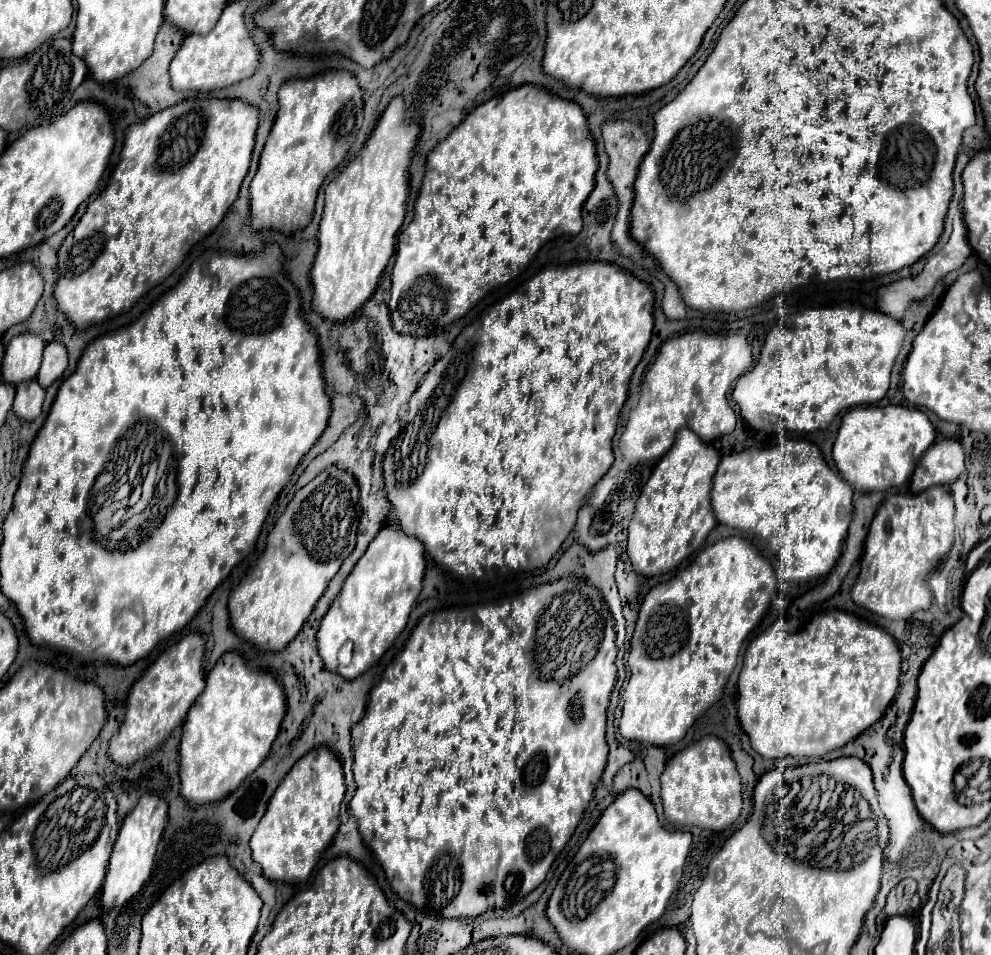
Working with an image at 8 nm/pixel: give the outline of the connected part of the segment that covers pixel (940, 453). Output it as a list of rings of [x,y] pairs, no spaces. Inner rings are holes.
[[[954,438],[938,440],[926,450],[926,456],[918,460],[910,490],[918,494],[936,484],[952,484],[954,480],[958,480],[964,468],[966,456],[960,442]]]

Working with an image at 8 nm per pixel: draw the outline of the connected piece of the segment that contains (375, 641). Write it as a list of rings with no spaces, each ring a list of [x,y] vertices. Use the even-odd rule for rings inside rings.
[[[386,526],[378,532],[320,622],[316,644],[328,672],[354,680],[384,656],[384,652],[394,644],[408,624],[408,616],[422,590],[424,570],[426,556],[418,538],[404,534],[396,526]]]

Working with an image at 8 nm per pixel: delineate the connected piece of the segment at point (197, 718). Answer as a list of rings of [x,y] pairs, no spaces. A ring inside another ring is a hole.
[[[238,652],[224,654],[206,676],[206,688],[188,710],[180,738],[180,794],[192,806],[232,794],[268,756],[286,714],[286,698],[268,672],[250,670]]]

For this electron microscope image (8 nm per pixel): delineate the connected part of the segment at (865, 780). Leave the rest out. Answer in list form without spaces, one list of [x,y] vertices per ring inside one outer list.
[[[842,756],[830,762],[822,762],[820,770],[832,778],[836,778],[838,782],[850,784],[852,788],[856,788],[858,792],[874,792],[874,784],[872,784],[872,772],[870,766],[866,762],[862,762],[860,758],[852,758],[852,756]]]

